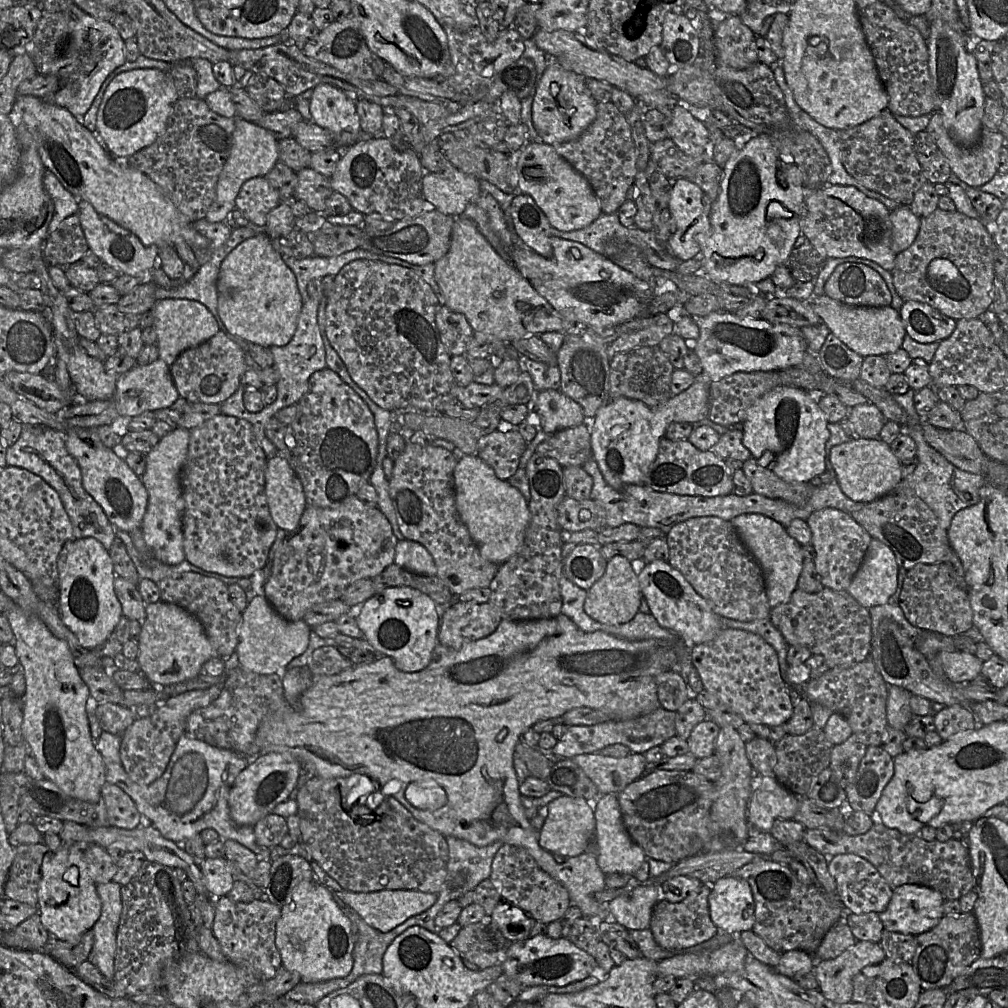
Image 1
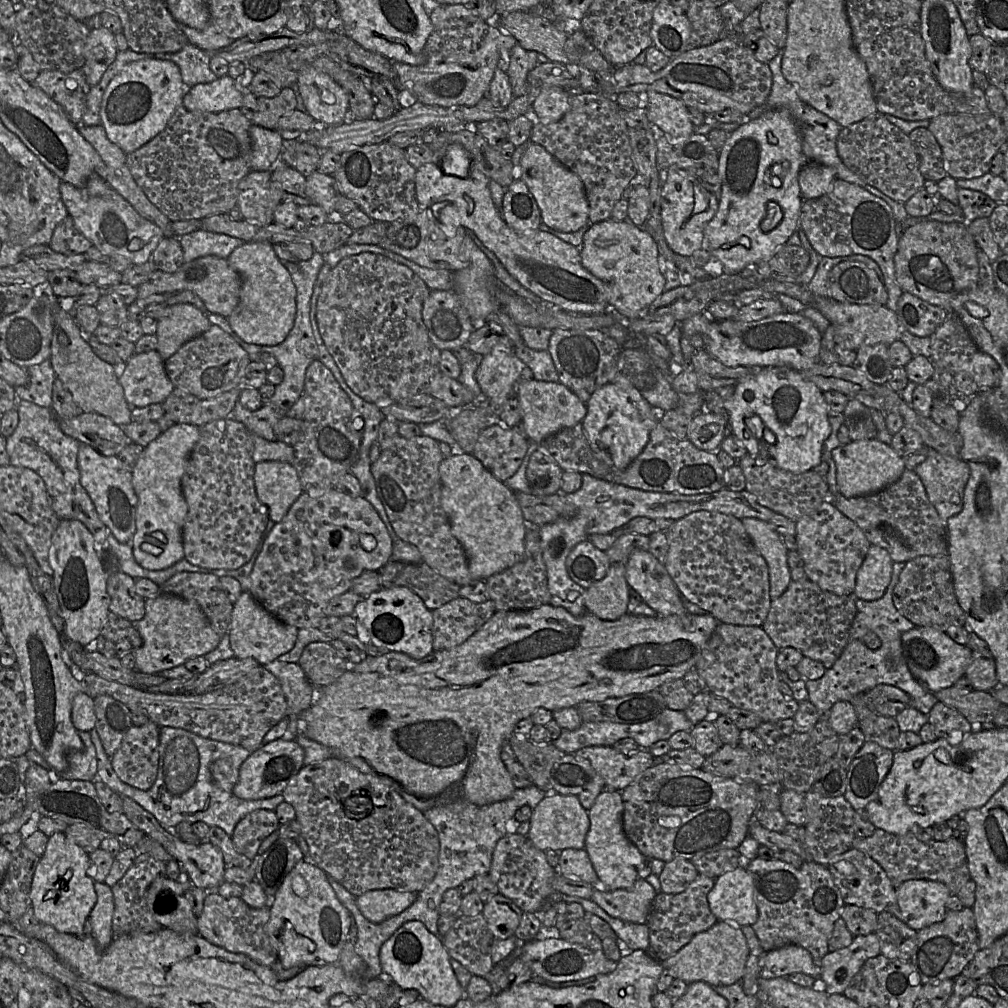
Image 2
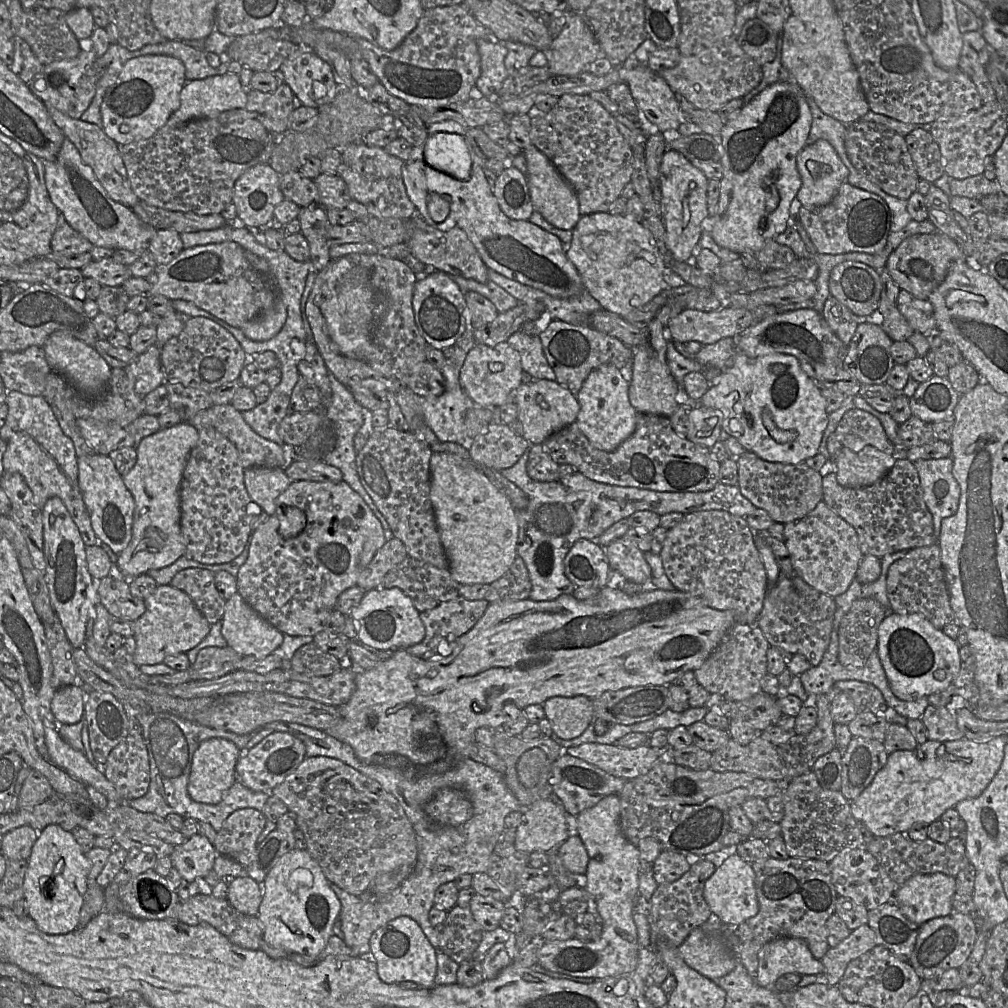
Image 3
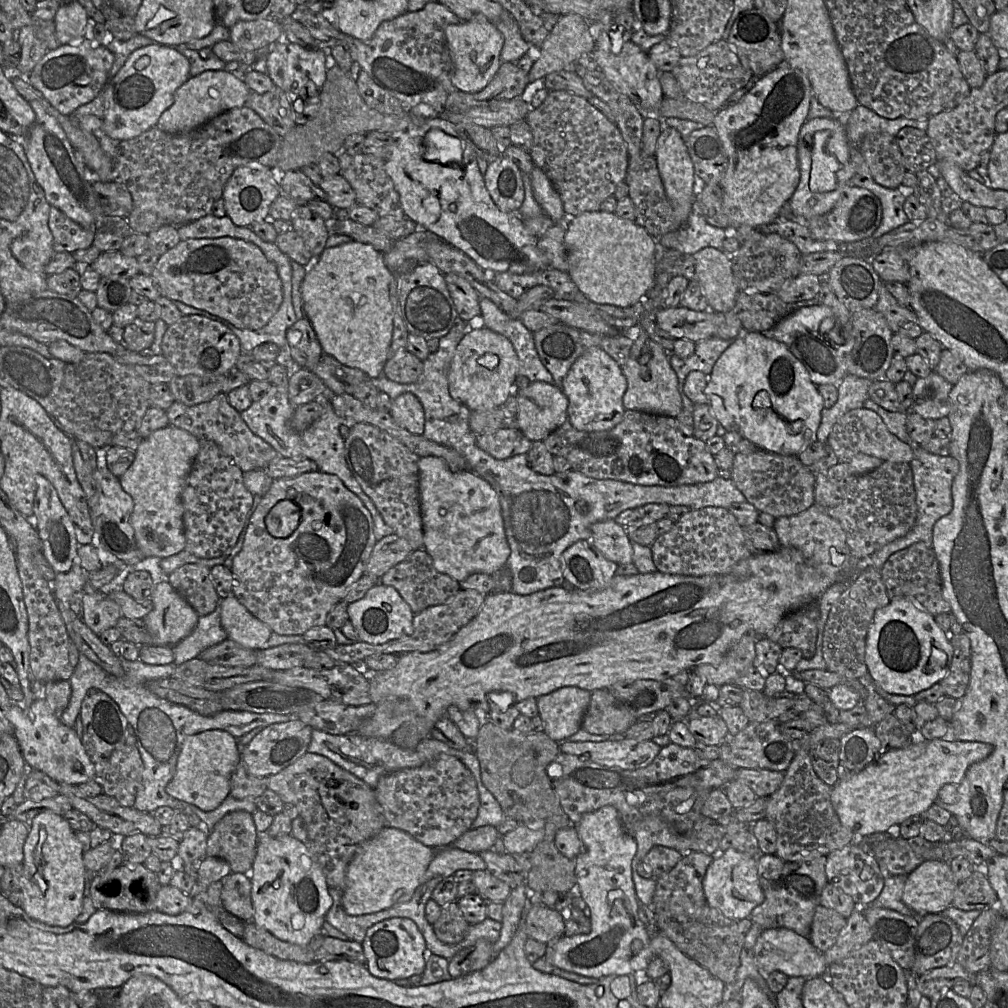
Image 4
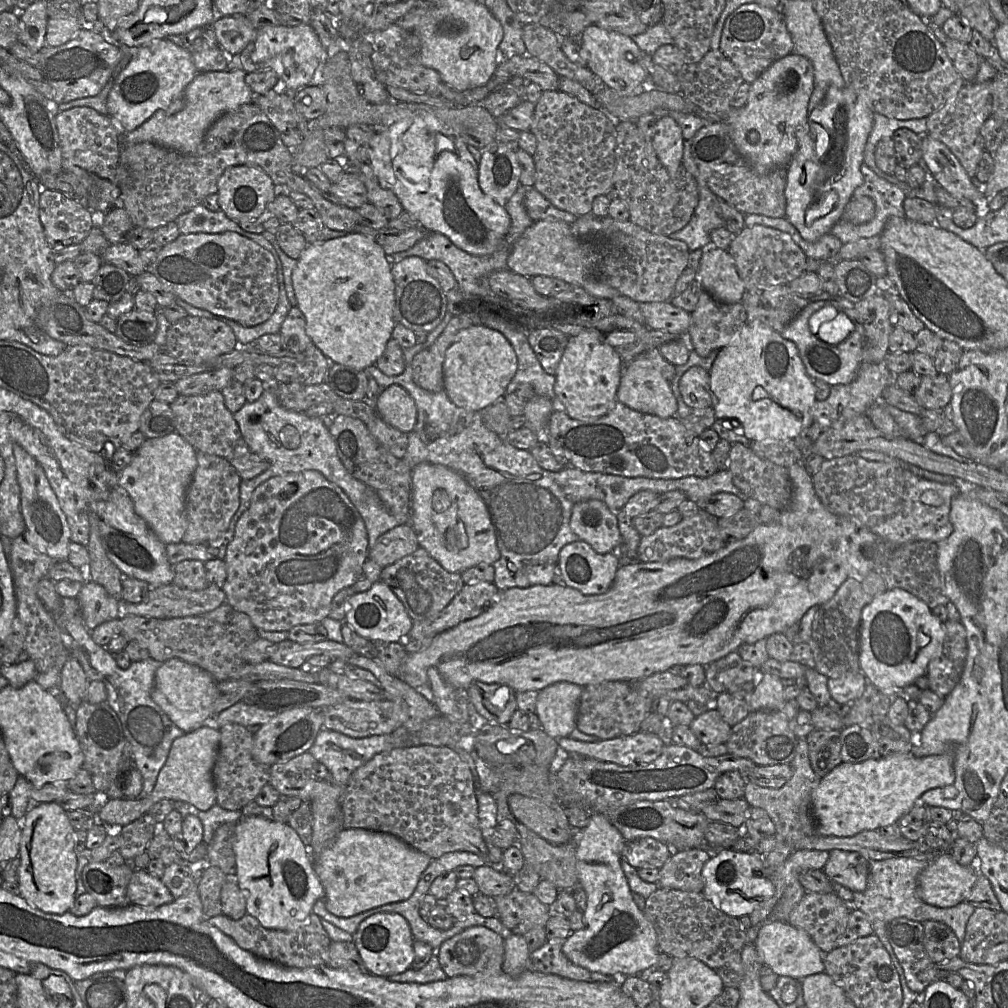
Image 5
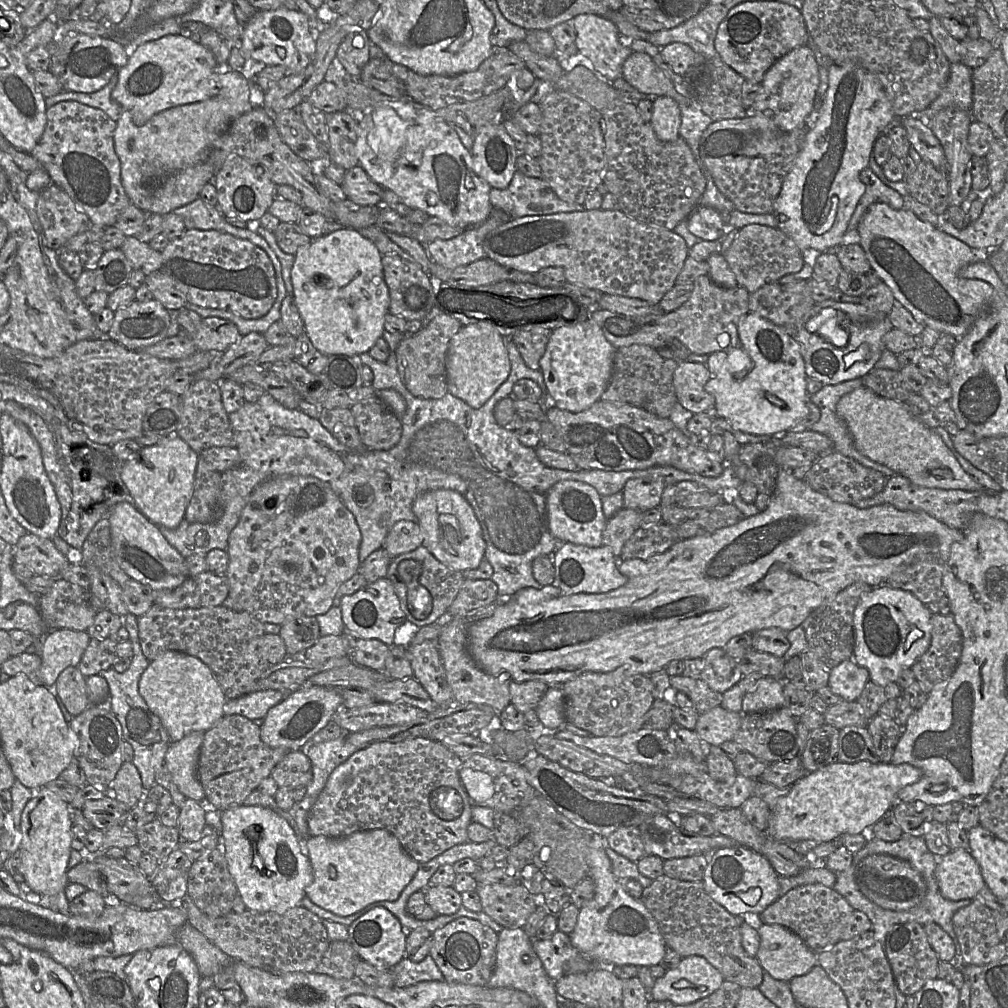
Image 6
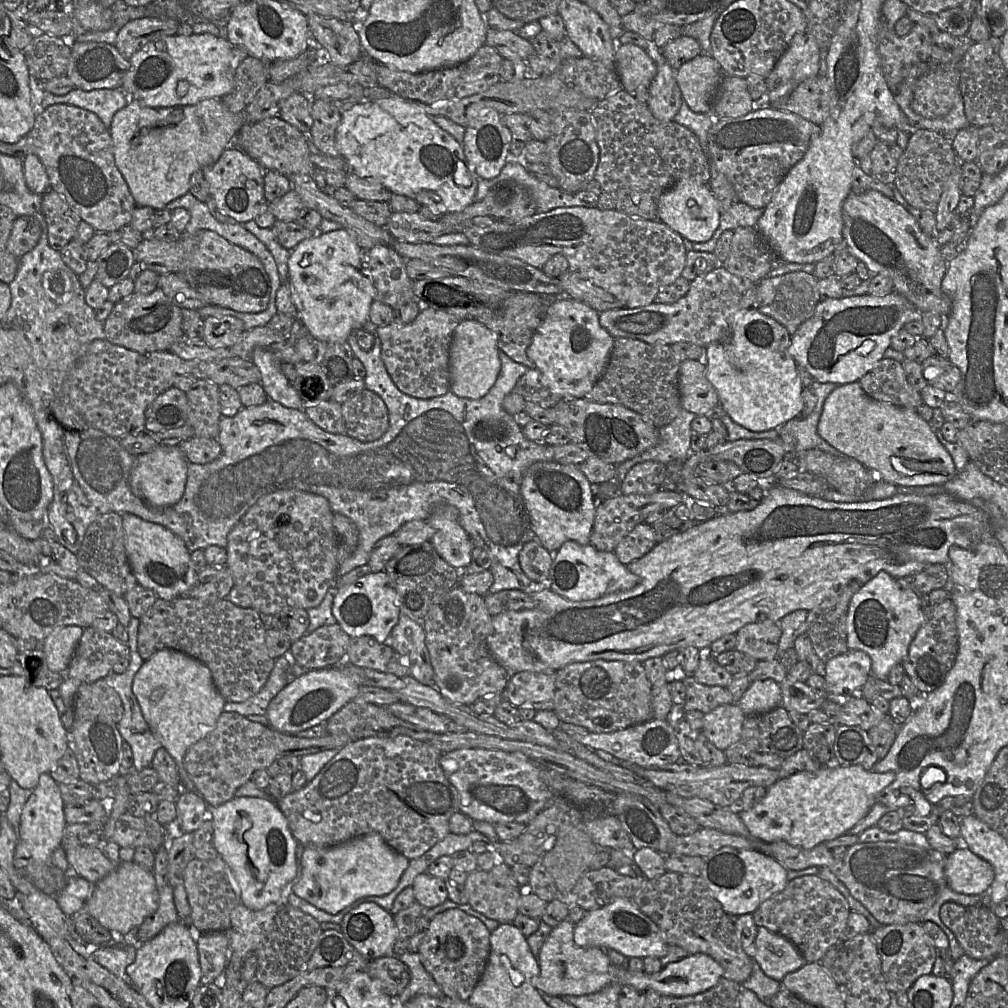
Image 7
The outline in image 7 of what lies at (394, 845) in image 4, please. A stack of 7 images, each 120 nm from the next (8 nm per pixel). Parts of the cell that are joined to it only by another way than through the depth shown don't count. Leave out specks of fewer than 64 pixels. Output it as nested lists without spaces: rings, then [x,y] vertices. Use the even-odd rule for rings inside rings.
[[[369,833],[344,843],[327,847],[305,847],[301,857],[301,873],[293,879],[292,893],[331,915],[369,896],[384,896],[398,885],[409,865],[378,833]]]

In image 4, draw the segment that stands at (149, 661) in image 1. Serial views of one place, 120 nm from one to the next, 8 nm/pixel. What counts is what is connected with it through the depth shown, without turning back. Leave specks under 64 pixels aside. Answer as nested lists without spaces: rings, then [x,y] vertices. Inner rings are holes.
[[[169,581],[156,584],[150,598],[153,609],[142,619],[152,645],[174,646],[192,633],[200,615]]]

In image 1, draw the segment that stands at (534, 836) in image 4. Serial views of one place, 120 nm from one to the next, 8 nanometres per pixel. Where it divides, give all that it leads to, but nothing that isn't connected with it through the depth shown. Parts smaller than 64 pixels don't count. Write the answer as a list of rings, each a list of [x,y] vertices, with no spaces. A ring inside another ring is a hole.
[[[562,795],[551,801],[547,809],[546,820],[539,831],[540,846],[552,854],[563,855],[566,858],[584,853],[595,834],[596,822],[593,803],[584,798]]]

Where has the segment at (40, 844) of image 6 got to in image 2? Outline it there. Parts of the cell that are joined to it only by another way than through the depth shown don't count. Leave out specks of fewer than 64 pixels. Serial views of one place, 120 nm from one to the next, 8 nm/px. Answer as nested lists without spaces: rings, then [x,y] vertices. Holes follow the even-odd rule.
[[[64,832],[54,833],[49,837],[45,852],[40,857],[33,874],[29,894],[31,908],[40,923],[48,924],[60,933],[82,936],[84,935],[85,922],[89,918],[97,900],[94,886],[95,881],[91,877],[89,854],[76,844],[72,843]]]

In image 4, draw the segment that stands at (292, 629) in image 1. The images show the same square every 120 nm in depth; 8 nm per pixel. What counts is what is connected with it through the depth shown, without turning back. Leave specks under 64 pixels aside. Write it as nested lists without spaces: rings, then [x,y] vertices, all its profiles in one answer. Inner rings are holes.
[[[230,593],[220,599],[221,626],[228,635],[245,648],[264,649],[272,630],[264,622],[256,618],[239,600]]]

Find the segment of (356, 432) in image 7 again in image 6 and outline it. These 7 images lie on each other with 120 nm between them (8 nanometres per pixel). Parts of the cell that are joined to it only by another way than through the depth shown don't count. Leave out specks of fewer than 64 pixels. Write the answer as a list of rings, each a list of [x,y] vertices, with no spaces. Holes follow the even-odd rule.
[[[378,394],[361,400],[350,410],[360,439],[367,449],[386,451],[399,443],[402,436],[401,421]]]

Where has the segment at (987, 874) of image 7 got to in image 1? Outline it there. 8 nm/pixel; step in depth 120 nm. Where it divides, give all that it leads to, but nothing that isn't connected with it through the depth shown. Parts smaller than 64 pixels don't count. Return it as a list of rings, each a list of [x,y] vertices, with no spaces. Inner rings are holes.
[[[904,884],[893,890],[887,908],[879,917],[885,930],[917,936],[940,922],[945,901],[942,894],[932,888]]]

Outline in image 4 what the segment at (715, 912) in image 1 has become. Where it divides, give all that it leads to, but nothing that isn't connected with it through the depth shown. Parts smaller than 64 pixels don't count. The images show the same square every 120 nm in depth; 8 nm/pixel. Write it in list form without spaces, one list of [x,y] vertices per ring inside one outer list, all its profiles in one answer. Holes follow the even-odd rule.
[[[734,849],[715,853],[714,861],[707,868],[703,879],[707,904],[730,919],[740,921],[749,918],[753,909],[762,904],[765,899],[759,881],[757,859],[758,857],[752,857]]]

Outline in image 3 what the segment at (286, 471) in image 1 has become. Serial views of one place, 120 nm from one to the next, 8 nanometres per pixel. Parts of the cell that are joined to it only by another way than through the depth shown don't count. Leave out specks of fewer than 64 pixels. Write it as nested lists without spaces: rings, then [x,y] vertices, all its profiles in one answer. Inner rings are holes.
[[[250,467],[244,470],[244,483],[252,500],[268,515],[274,515],[276,499],[292,481],[282,468]]]

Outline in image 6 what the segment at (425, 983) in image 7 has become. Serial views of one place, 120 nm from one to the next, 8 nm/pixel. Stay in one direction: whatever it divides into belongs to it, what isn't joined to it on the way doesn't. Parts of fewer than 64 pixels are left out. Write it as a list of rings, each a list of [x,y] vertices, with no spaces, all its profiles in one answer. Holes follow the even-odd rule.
[[[428,955],[420,962],[413,962],[404,957],[392,969],[394,985],[398,988],[405,988],[427,981],[444,981],[444,976],[439,970],[433,958]]]

